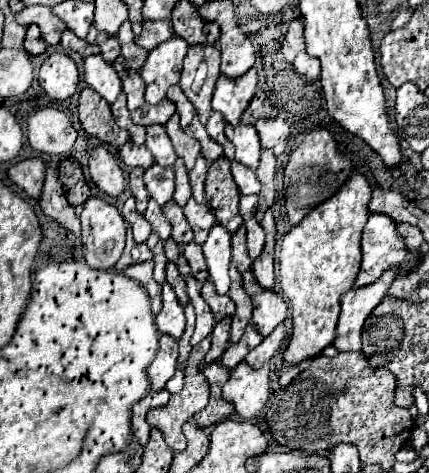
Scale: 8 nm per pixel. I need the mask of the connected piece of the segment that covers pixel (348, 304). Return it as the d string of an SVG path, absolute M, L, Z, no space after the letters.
M389 268L377 282L351 288L341 296L341 316L333 346L339 352L361 350L361 328L373 308L387 296L391 282L397 278L397 268Z

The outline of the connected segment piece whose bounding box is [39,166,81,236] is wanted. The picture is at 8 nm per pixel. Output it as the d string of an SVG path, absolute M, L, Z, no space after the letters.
M47 168L47 180L45 180L45 188L43 188L43 196L39 200L41 210L47 218L55 220L57 224L65 226L67 230L71 230L75 236L81 234L81 224L79 224L79 216L75 214L75 208L69 206L69 202L65 200L63 188L57 180L57 172L55 168Z

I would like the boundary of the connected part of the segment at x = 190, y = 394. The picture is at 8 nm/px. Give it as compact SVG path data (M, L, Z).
M205 338L203 342L199 342L197 346L193 346L191 356L189 356L189 360L187 360L187 368L185 368L185 386L183 386L183 390L181 390L179 394L173 394L171 400L169 400L169 404L167 404L165 408L153 408L153 410L149 410L149 414L147 414L149 426L151 426L151 428L157 428L157 430L163 434L165 442L169 444L169 448L171 448L173 452L183 452L185 446L187 446L187 444L185 444L185 436L183 436L183 432L181 432L181 426L183 426L195 412L199 412L201 408L207 406L207 400L209 400L209 384L207 384L207 380L205 380L205 376L201 374L199 364L201 364L201 360L205 358L205 354L209 352L209 348L211 348L211 338Z

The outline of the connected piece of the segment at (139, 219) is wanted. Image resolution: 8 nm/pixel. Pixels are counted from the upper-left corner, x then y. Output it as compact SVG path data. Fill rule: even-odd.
M133 196L123 204L121 216L131 224L131 228L133 228L133 238L135 238L137 244L141 244L141 242L145 242L145 240L149 238L149 234L151 234L151 224L145 220L143 214L139 214L139 212L135 210L135 200L133 200Z

